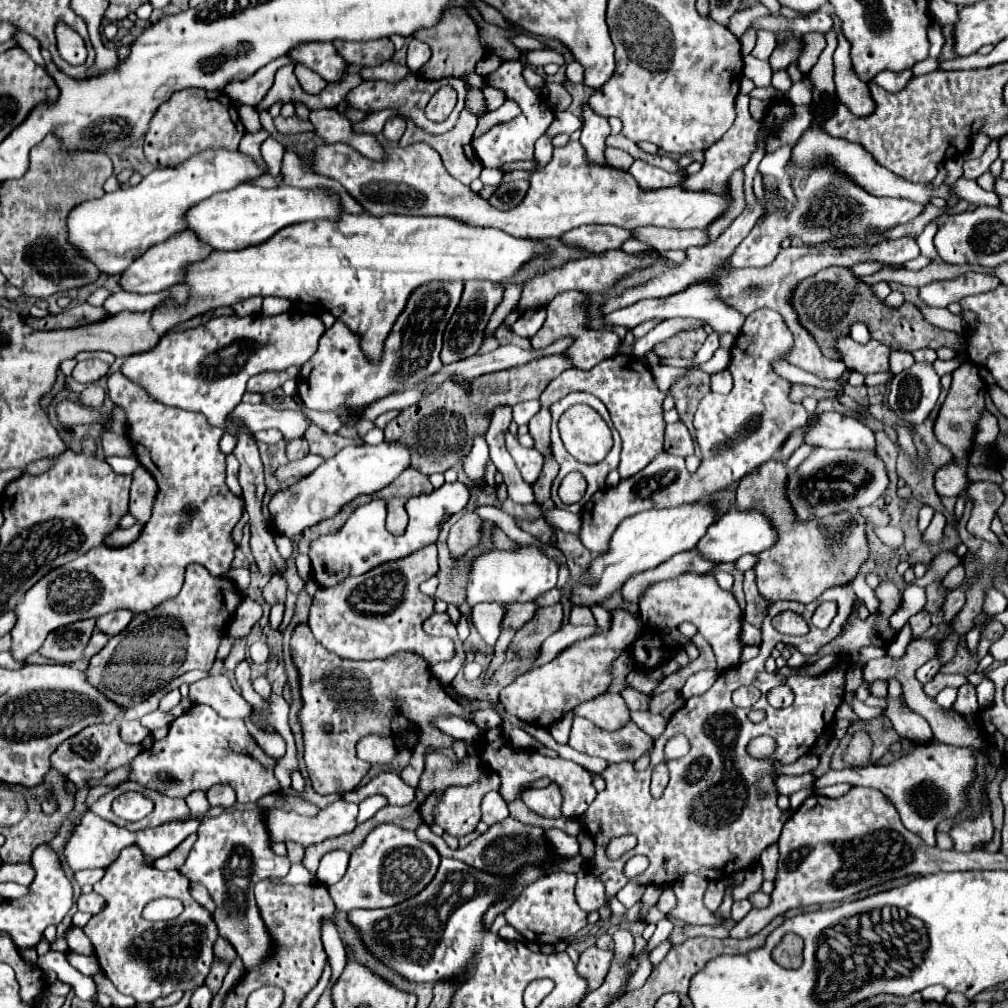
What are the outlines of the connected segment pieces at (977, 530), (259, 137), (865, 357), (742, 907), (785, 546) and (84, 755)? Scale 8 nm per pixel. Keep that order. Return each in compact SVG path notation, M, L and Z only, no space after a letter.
M980 481L980 483L972 483L966 493L972 499L972 507L974 507L972 517L968 521L968 531L976 537L1000 543L1000 539L990 531L990 523L996 515L996 509L1004 501L1004 493L1002 493L1000 485Z
M262 129L260 133L256 133L256 135L246 133L246 135L242 137L242 141L240 141L240 151L246 153L248 157L252 157L260 167L264 167L264 173L268 173L268 165L266 165L266 161L264 161L262 155L260 155L260 143L264 141L264 137L268 137L268 133L266 133L264 129Z
M842 337L836 347L842 353L842 361L848 369L858 371L862 375L876 371L890 371L890 347L878 341L870 341L866 345L858 345L850 337Z
M748 899L734 901L731 909L731 918L738 922L742 920L752 909L752 904Z
M768 461L762 465L762 469L756 469L750 477L740 481L736 491L736 507L738 511L758 509L778 533L776 545L758 553L758 563L754 565L760 597L764 601L796 599L810 603L830 587L852 583L862 565L868 561L870 547L866 539L866 517L862 517L858 511L854 515L842 511L826 517L814 517L810 521L800 521L786 495L786 483L786 465Z
M110 723L110 725L92 725L82 729L82 733L66 739L50 757L50 767L60 771L64 775L64 779L68 779L68 773L72 767L84 767L84 769L98 769L98 767L106 767L108 771L120 765L126 765L128 761L132 761L138 753L140 753L140 745L126 745L120 739L120 729L118 723Z

